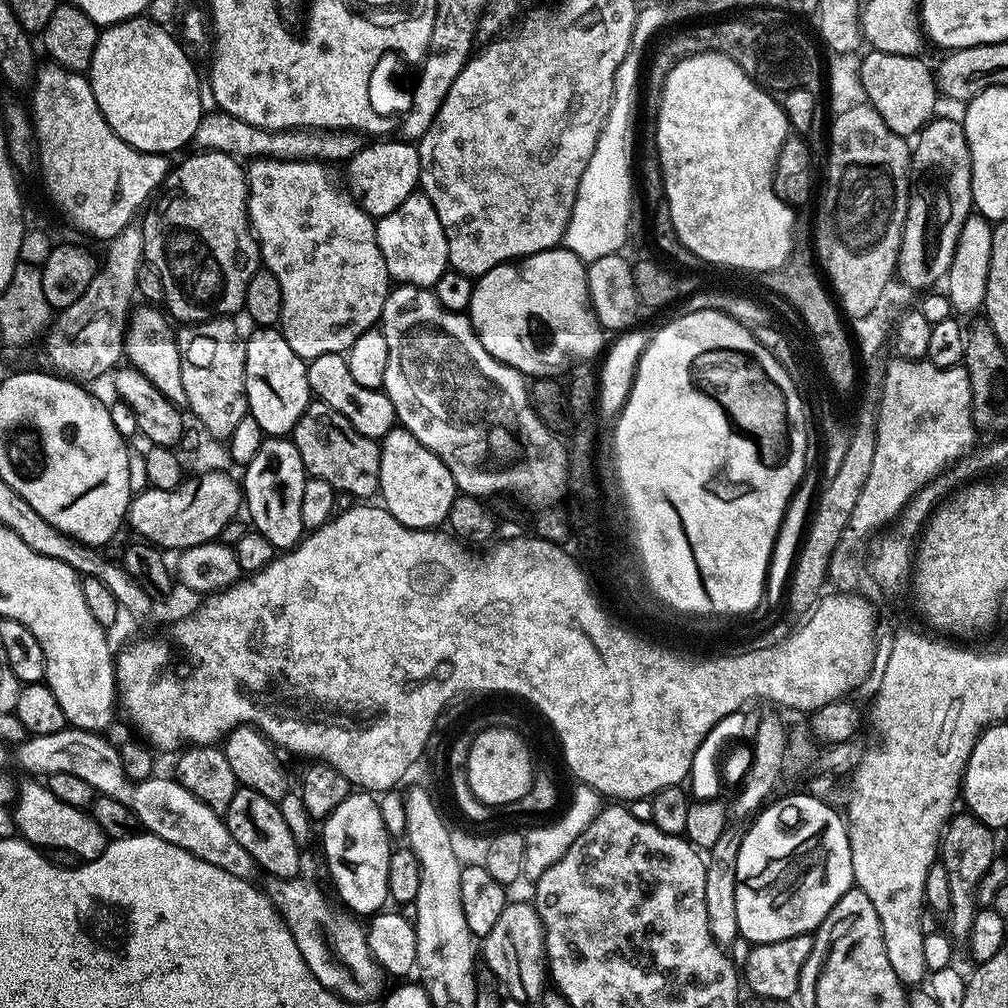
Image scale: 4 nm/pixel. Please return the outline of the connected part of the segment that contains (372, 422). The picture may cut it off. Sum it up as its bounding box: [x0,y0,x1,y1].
[307,354,397,442]

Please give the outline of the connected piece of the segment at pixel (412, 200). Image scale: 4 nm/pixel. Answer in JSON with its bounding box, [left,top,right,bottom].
[376,191,449,288]

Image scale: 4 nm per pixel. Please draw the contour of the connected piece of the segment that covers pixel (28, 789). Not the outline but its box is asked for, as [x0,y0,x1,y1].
[14,778,109,861]

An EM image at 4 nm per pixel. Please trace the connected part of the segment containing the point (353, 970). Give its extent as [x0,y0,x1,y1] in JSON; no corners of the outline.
[266,879,385,1002]

